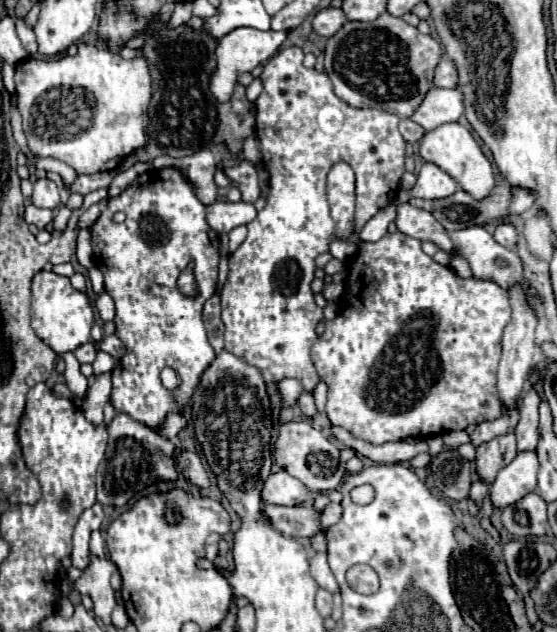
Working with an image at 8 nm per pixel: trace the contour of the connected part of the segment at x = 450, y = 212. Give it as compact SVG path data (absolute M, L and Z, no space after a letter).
M495 186L493 192L483 198L483 200L475 200L471 194L467 194L465 190L457 190L453 196L449 198L441 198L441 200L419 200L419 198L411 198L411 204L415 204L417 208L427 208L427 210L437 210L433 212L433 216L441 222L443 228L447 230L461 230L461 228L469 228L475 224L487 224L491 220L499 220L505 218L509 214L523 214L529 208L533 208L535 198L531 196L531 192L523 190L523 188L513 188L513 186Z

